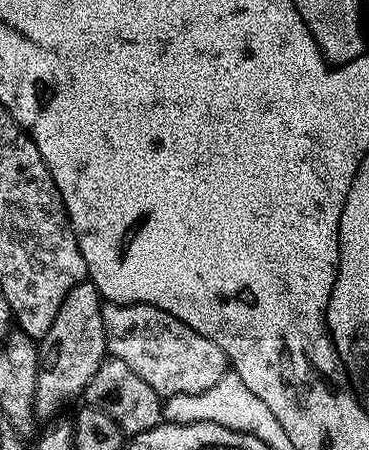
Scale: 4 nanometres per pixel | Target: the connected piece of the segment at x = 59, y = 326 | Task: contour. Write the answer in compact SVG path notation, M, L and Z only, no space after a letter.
M78 283L70 290L68 297L64 297L64 305L60 305L60 313L56 313L52 329L48 329L46 336L37 344L38 389L34 404L39 416L53 416L54 409L69 395L81 396L88 381L92 381L92 373L96 373L103 359L107 358L103 302L103 297L94 283Z

